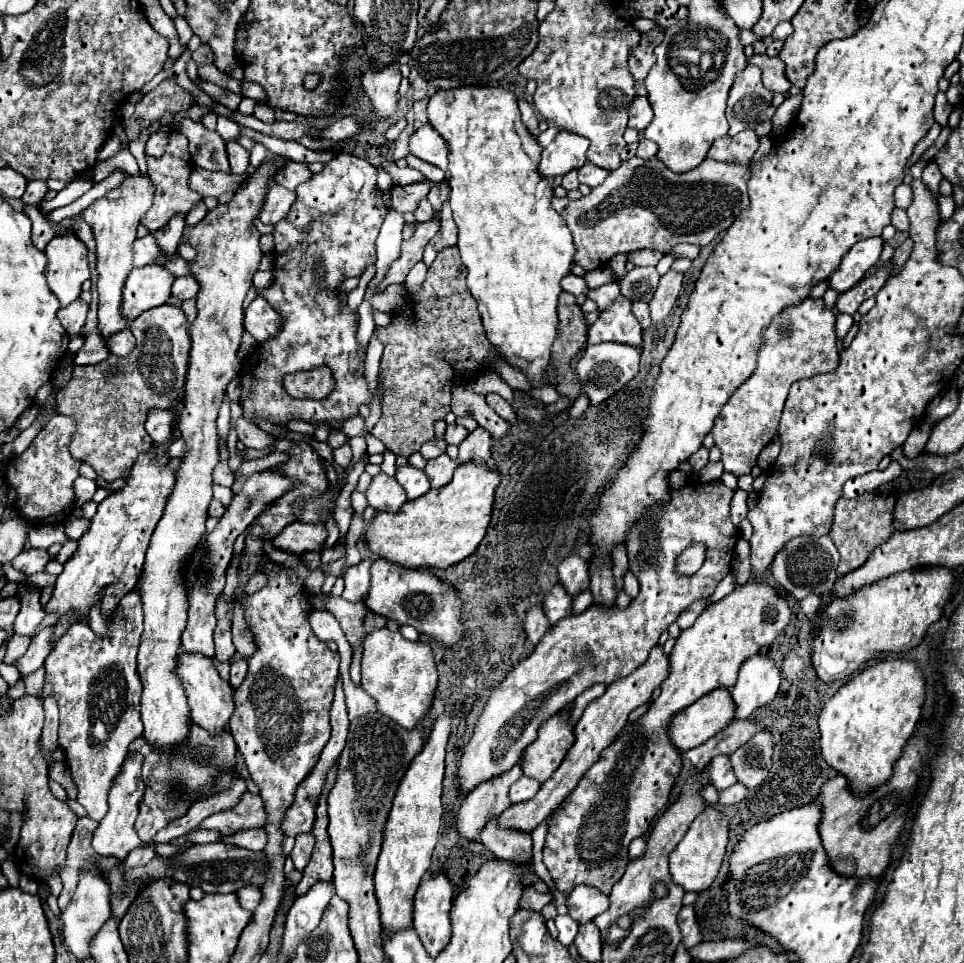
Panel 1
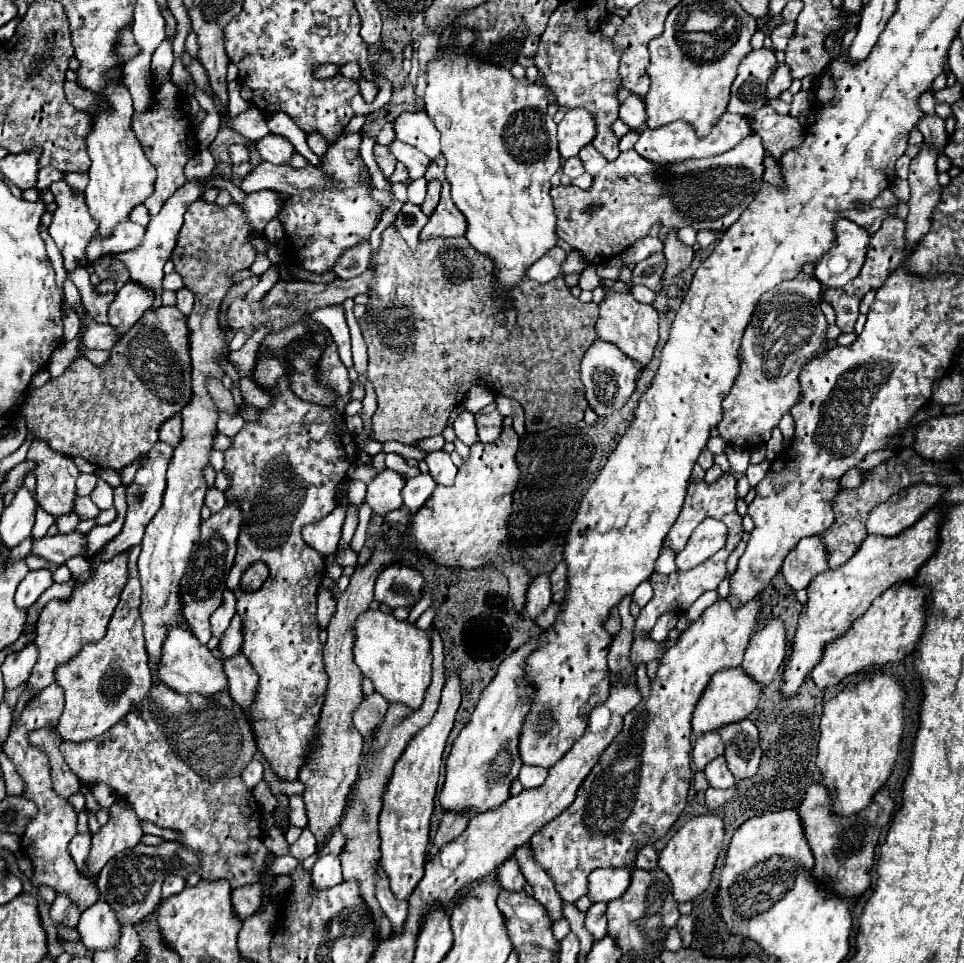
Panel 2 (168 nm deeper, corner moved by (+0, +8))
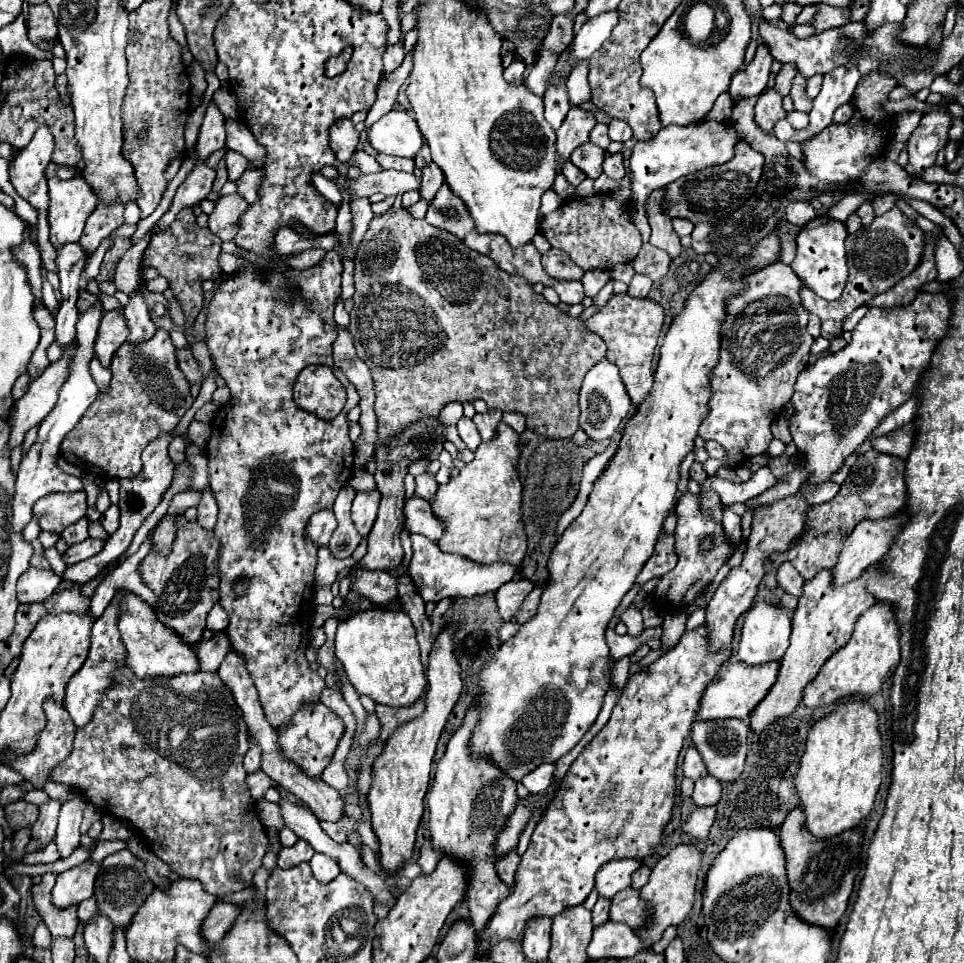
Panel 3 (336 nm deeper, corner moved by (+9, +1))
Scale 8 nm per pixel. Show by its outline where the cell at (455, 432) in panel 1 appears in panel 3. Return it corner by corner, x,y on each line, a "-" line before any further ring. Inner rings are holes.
461,418
461,420
457,422
457,428
459,428
459,436
461,436
463,444
465,444
471,452
477,450
477,446
481,444
481,438
479,438
479,432
477,432
473,420
469,420
469,418

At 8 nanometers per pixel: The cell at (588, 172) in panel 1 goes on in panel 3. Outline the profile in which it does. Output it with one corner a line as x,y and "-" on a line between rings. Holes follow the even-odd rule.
587,142
587,144
581,144
579,148
575,148
575,152
571,154
569,160
577,168
581,168
587,174
587,178
595,180
601,174
601,156
603,156
603,152
605,152
603,148

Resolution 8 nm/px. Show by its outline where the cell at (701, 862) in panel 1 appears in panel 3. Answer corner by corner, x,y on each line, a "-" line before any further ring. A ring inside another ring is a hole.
677,844
651,870
649,882
639,890
641,892
641,898
647,900
655,908
655,916
653,916
653,922
649,924
649,928
643,928
641,932
637,932
637,934
641,934
641,938
647,944
657,942
661,938
661,932
667,926
671,926
671,924
673,926
679,926
687,918
687,914
691,912
693,900
695,900
697,870
701,866
701,860
703,860
703,852
695,844

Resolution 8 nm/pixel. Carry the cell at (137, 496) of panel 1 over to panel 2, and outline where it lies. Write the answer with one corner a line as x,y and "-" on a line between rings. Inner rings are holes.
120,553
110,561
90,559
94,577
90,581
78,581
78,587
74,589
70,599
50,601
42,609
36,623
36,639
34,639
38,647
38,661
28,679
28,689
32,691
32,697
36,697
42,689
54,683
54,669
58,665
64,665
66,661
70,661
70,657
78,655
82,651
82,645
100,641
106,635
106,625
126,585
126,577
128,577
126,555
128,553

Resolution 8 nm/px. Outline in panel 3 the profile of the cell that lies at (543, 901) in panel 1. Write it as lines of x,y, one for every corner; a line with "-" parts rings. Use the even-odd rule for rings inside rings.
509,852
509,856
501,858
495,868
497,868
497,876
501,878
501,882
505,882
509,888
513,888
515,884
515,872
517,872
517,866
519,866
519,856
513,852

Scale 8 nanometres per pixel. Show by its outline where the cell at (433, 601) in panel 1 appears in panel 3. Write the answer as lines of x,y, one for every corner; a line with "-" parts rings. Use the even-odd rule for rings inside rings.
353,570
351,588
369,598
375,606
387,606
397,600
397,578
381,570

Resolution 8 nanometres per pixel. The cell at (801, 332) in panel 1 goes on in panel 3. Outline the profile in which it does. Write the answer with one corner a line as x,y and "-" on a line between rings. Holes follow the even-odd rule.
775,262
769,268
749,276
747,280
749,280
749,288
741,296
735,296
733,302
727,306
727,318
721,330
721,336
723,336
721,358
717,368
711,374
711,388
713,388
713,396
709,400
711,412
699,428
699,436
703,440
715,440
727,450
725,459
708,459
704,462
703,468
709,476
714,476
725,464
733,465
733,462
739,464
739,462
745,462
747,458
767,452
767,446
773,438
769,430
771,422
791,400
793,384
797,380
797,374
807,366
809,350
813,344
813,336
807,332
809,312
805,310
799,298
799,290
803,284
797,278
797,274
791,270
791,266
783,262

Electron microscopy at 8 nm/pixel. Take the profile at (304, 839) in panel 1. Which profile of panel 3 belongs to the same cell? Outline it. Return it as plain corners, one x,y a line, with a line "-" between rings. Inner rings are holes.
297,840
295,846
291,846
291,848
281,848
279,858
277,858
277,866
279,866
279,868
293,868
293,866
297,866
297,864
301,864
301,862
309,862
313,854
315,854
315,850
311,848
309,842

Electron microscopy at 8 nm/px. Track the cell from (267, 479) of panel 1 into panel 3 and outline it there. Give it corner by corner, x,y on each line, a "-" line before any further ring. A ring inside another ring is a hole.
181,516
181,528
177,530
171,554
147,556
139,564
143,582
157,594
157,618
187,644
201,640
205,618
215,602
219,602
219,550
221,542
213,530
205,530
197,522
187,522
185,516

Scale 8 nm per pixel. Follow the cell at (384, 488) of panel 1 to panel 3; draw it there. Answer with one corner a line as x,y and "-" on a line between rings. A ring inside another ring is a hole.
367,490
367,492
357,492
355,500
353,500
353,510
351,510
351,518
355,522
357,532
367,538
367,534
371,532
371,526
377,518
377,510
379,510
379,502
381,502
381,492
379,490

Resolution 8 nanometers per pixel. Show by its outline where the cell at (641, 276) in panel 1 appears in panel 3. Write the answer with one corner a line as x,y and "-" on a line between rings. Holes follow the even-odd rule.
643,244
641,252
633,260
633,268
637,274
643,274
655,282
667,274
669,262
671,258
665,252
661,252
659,248
653,248
651,244

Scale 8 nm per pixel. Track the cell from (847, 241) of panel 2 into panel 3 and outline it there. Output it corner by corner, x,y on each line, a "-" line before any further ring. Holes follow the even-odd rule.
817,216
809,224
805,224
797,236
797,256
791,268
807,288
811,288
825,300
837,300
847,284
849,268
845,258
845,240
847,240
845,224
829,216

